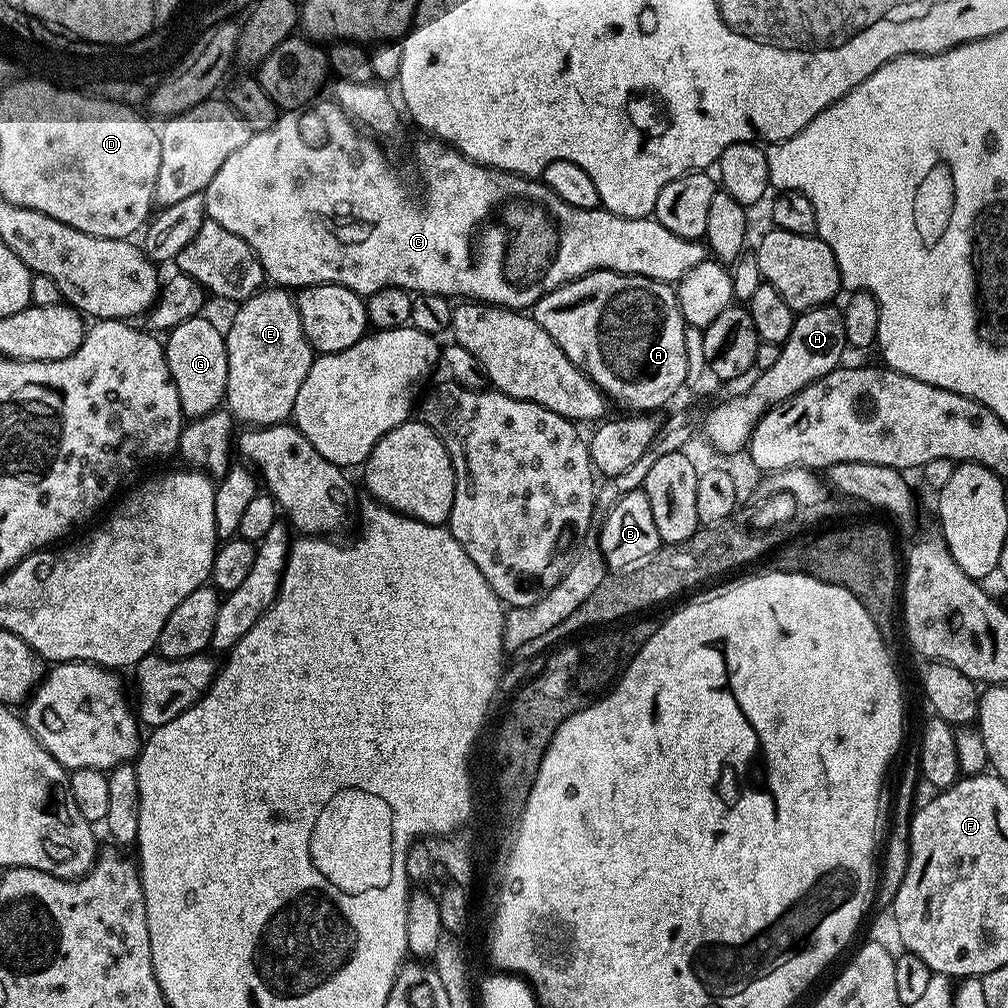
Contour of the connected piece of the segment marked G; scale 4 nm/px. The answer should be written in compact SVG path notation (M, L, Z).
M199 315L182 322L167 333L164 344L164 357L174 386L178 390L180 408L188 418L208 414L210 410L225 403L228 373L225 333L221 329L219 332L210 321L204 319L203 315Z

